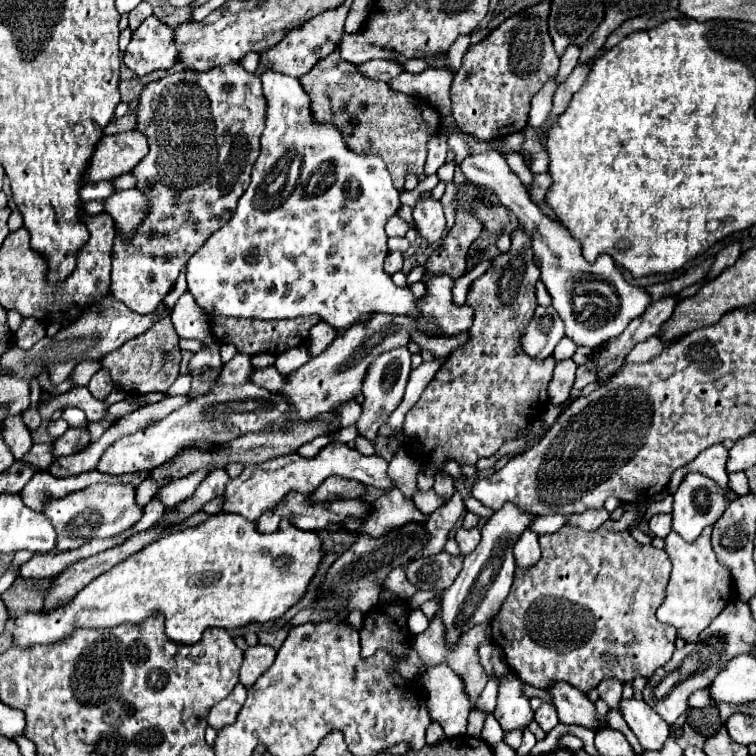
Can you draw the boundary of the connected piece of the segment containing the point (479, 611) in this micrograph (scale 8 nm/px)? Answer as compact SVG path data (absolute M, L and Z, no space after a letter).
M504 504L504 508L496 510L494 516L482 528L480 544L472 554L464 558L462 572L442 596L442 622L446 624L448 644L456 644L460 632L466 632L466 628L482 622L490 622L500 610L500 606L504 604L504 598L508 596L516 570L512 546L516 538L528 528L528 520L532 520L530 514L520 512L514 504Z

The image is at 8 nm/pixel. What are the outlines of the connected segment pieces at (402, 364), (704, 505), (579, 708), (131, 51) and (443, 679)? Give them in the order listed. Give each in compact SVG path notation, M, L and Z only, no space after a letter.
M408 350L384 352L372 362L372 368L368 370L368 376L366 376L364 388L362 388L362 394L364 394L362 408L364 408L364 412L362 412L360 420L356 422L360 436L366 436L368 440L376 438L376 432L382 426L382 422L386 420L386 416L402 402L404 388L406 388L406 382L408 382L408 374L410 374L410 352Z
M690 472L674 494L672 530L686 542L696 540L706 526L712 526L722 516L726 506L720 490L708 476Z
M554 682L546 688L560 722L566 724L580 724L586 728L596 730L600 722L604 722L604 718L596 718L594 712L594 704L576 688L572 688L566 682Z
M154 14L148 16L134 32L124 50L124 64L138 76L176 64L176 46L172 28L162 24Z
M446 664L432 666L424 672L424 688L428 688L428 710L432 712L432 720L442 724L446 738L466 734L470 708L458 676Z

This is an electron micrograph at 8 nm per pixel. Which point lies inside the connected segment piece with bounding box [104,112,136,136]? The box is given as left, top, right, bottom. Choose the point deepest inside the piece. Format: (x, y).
(127, 122)

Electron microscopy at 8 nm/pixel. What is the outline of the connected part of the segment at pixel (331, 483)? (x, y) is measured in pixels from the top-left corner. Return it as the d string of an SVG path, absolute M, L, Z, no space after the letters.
M330 476L326 478L318 490L312 492L312 502L322 500L342 500L342 498L358 498L364 492L364 486L360 486L358 480L342 478L342 476Z

